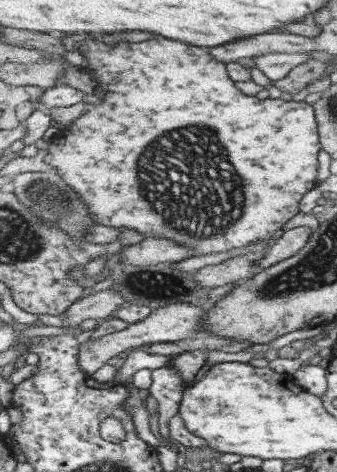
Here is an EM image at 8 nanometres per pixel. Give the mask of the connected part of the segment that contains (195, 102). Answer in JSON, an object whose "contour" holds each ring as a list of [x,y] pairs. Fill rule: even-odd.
{"contour":[[[87,38],[78,45],[87,58],[84,69],[89,72],[98,83],[96,93],[100,102],[93,104],[86,114],[77,118],[68,128],[56,130],[49,136],[48,154],[45,161],[56,168],[56,172],[74,186],[77,194],[82,196],[87,204],[90,214],[93,214],[95,222],[112,228],[128,228],[146,235],[146,238],[176,240],[180,245],[188,247],[194,257],[212,255],[214,253],[228,253],[230,250],[242,249],[258,240],[266,240],[266,243],[274,241],[274,235],[280,233],[283,224],[290,218],[300,214],[300,202],[304,194],[316,187],[318,176],[318,154],[321,145],[319,137],[319,121],[315,113],[315,107],[304,101],[292,101],[286,95],[278,99],[258,99],[247,95],[236,88],[236,81],[228,76],[226,63],[215,59],[201,46],[192,46],[178,40],[168,38],[156,38],[146,42],[118,42],[114,46],[102,42],[102,38]],[[94,118],[132,118],[132,120],[94,120]]]}

